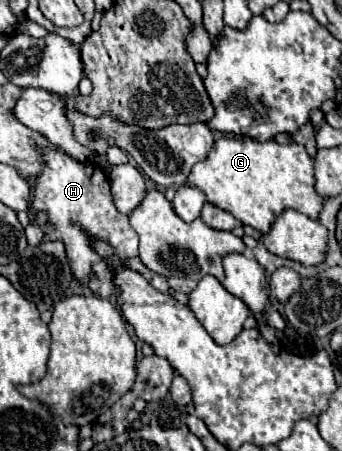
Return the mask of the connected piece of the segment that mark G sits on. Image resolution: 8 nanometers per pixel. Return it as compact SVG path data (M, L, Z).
M222 137L214 143L210 155L204 161L194 165L194 169L188 177L188 185L202 189L206 193L208 203L232 213L244 225L254 227L262 235L266 235L272 229L274 219L284 209L296 209L296 211L308 215L310 219L316 219L324 207L324 201L326 201L314 189L314 159L308 155L304 145L298 145L294 141L280 145L276 141L264 141L262 143L262 141L248 139L248 137L230 137L230 139Z

